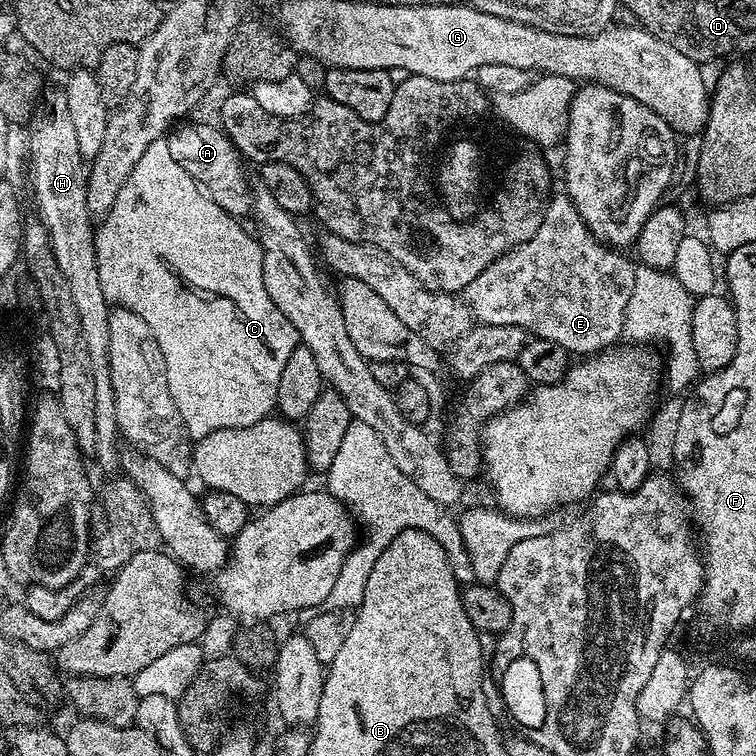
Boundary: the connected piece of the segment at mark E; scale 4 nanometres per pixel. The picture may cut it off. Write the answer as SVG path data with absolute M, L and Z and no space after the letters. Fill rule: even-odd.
M561 194L561 196L553 195L545 207L544 221L542 222L542 226L538 226L538 234L534 234L534 238L530 238L530 242L520 244L516 248L510 249L505 256L499 256L497 260L490 262L490 266L486 266L486 270L482 270L482 274L478 274L478 278L474 278L474 282L470 282L470 286L466 290L466 303L468 307L472 309L473 317L475 317L480 324L522 327L525 332L531 334L533 337L541 340L549 340L550 342L558 342L558 346L562 346L570 354L576 354L576 352L584 352L580 354L602 352L606 348L613 347L613 345L621 339L624 331L626 306L630 302L630 294L634 290L634 278L636 277L637 265L634 263L632 256L630 258L624 255L628 254L610 248L596 238L595 234L586 226L582 214L578 214L578 210L571 196L567 194Z

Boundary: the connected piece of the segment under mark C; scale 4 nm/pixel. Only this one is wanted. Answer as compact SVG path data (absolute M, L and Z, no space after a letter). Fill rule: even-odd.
M158 139L149 146L146 154L138 158L134 170L130 170L130 178L126 178L126 186L118 194L114 206L108 215L99 221L95 229L96 258L98 278L101 279L105 298L113 305L128 308L140 315L150 330L156 336L165 356L166 378L169 379L170 398L174 398L174 406L178 406L178 414L182 414L182 422L186 426L193 441L202 439L206 434L214 434L214 430L227 428L245 428L254 426L260 420L267 420L273 415L278 394L278 378L282 378L282 370L286 370L286 358L294 354L298 347L298 337L290 319L282 314L278 306L271 301L263 282L264 248L251 231L243 228L241 221L231 216L218 202L209 198L208 193L196 183L195 178L176 161L174 154L170 154L170 146Z

